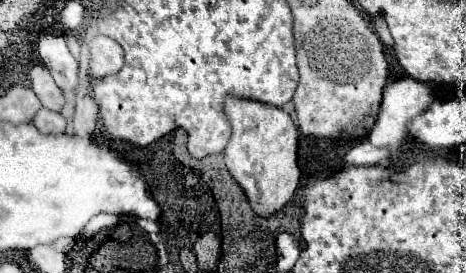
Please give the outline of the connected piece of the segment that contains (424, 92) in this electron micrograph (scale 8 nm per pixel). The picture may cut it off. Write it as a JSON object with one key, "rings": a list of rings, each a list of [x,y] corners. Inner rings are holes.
{"rings":[[[403,77],[399,81],[395,79],[389,79],[385,83],[385,89],[383,89],[383,105],[381,105],[381,111],[379,111],[379,119],[371,131],[371,143],[373,145],[379,145],[379,147],[387,147],[389,149],[389,157],[379,163],[381,167],[387,167],[387,163],[391,159],[395,159],[399,155],[399,147],[403,143],[403,137],[405,137],[405,125],[417,115],[417,113],[423,113],[431,103],[433,103],[433,91],[425,85],[425,83],[419,83],[411,77]]]}

